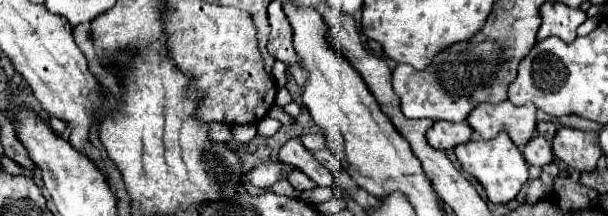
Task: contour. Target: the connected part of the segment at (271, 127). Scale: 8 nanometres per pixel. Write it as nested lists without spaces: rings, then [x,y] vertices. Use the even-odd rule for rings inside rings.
[[[266,116],[261,122],[257,123],[257,134],[263,137],[271,137],[281,126],[282,124],[279,121]]]

